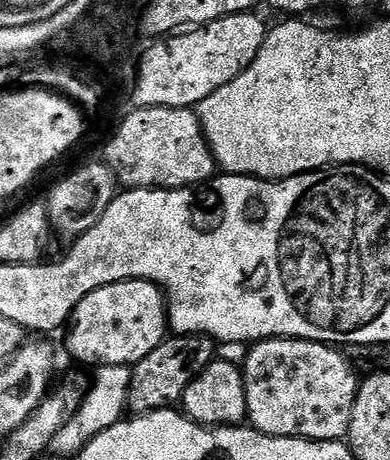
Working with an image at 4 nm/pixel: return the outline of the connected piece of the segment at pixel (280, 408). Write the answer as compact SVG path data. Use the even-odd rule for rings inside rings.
M272 338L250 345L247 361L242 361L245 398L250 427L267 436L293 436L296 440L342 441L346 437L353 406L359 393L360 377L355 377L351 364L338 347L318 344L315 340Z

